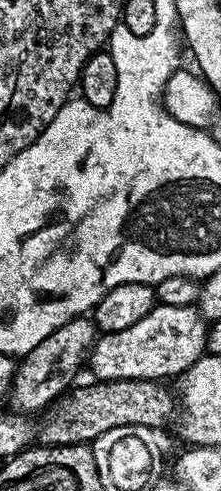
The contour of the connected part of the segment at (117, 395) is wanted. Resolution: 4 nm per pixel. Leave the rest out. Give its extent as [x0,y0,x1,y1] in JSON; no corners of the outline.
[38,379,174,445]

